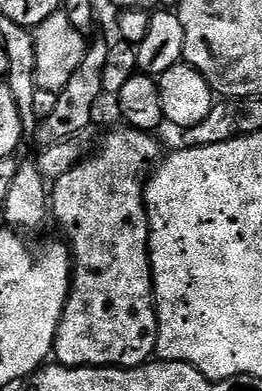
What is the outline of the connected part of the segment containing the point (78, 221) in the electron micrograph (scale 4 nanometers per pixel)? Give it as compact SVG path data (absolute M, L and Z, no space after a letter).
M121 128L108 134L91 157L89 154L73 165L52 185L52 217L62 228L61 236L72 258L70 298L66 300L66 309L58 324L53 356L57 364L73 369L134 369L155 356L158 311L154 307L154 272L150 269L150 224L144 182L149 178L152 166L163 156L164 149L153 132Z

